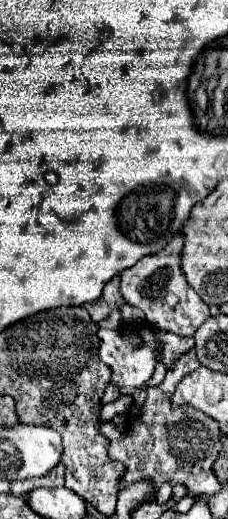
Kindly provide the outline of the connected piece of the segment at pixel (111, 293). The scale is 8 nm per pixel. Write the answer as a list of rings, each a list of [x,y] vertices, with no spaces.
[[[115,276],[115,278],[109,280],[109,284],[103,288],[103,296],[101,298],[109,304],[111,310],[121,308],[125,304],[125,300],[123,300],[123,296],[119,292],[119,276]]]

